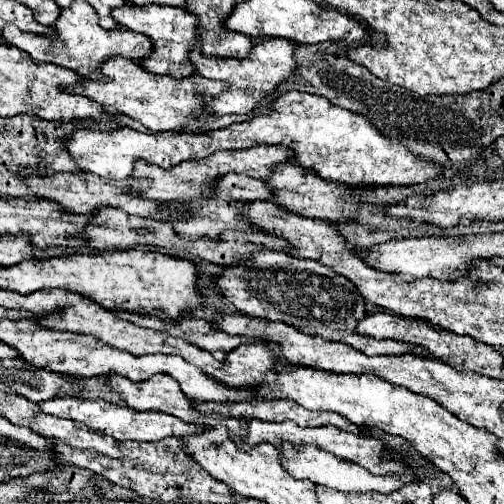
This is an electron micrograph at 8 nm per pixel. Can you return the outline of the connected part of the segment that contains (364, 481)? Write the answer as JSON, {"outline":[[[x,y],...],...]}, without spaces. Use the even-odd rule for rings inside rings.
{"outline":[[[283,445],[281,449],[281,463],[283,467],[295,477],[295,479],[309,479],[313,483],[321,483],[327,485],[331,489],[339,489],[343,493],[363,493],[363,491],[379,491],[379,493],[393,493],[399,487],[403,487],[405,483],[411,483],[413,479],[419,479],[419,475],[415,477],[413,473],[407,475],[385,475],[385,477],[377,477],[371,475],[367,469],[349,463],[349,461],[339,461],[335,457],[331,457],[331,453],[317,449],[313,445],[305,445],[301,451],[295,451],[291,445]]]}

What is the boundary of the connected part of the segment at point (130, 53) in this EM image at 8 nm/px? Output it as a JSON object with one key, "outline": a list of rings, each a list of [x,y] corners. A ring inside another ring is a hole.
{"outline":[[[75,1],[71,7],[61,9],[61,15],[57,19],[57,39],[25,33],[25,31],[19,31],[17,27],[5,27],[1,35],[9,45],[27,51],[35,61],[73,69],[85,79],[95,79],[95,81],[103,81],[103,73],[99,73],[99,65],[103,65],[103,61],[111,57],[127,57],[127,59],[139,61],[151,55],[153,51],[153,41],[143,33],[135,33],[129,29],[113,29],[113,31],[101,29],[97,23],[95,9],[91,9],[91,5],[85,1]]]}

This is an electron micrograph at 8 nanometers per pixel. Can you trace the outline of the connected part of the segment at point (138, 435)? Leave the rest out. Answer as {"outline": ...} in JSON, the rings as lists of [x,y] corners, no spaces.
{"outline":[[[65,397],[65,399],[51,399],[39,403],[41,409],[49,415],[57,415],[63,419],[73,419],[79,423],[85,423],[89,429],[109,435],[117,441],[161,441],[165,437],[189,437],[193,433],[205,433],[207,425],[193,425],[185,423],[173,415],[159,413],[159,411],[135,411],[125,405],[115,405],[103,399],[75,399],[75,397]]]}

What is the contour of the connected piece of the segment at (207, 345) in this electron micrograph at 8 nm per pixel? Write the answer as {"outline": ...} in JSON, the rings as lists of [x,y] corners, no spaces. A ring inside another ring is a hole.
{"outline":[[[115,313],[117,317],[121,317],[121,319],[127,319],[127,321],[131,321],[131,323],[135,323],[135,325],[141,325],[141,327],[151,327],[151,329],[155,329],[155,331],[163,331],[163,333],[167,333],[167,335],[173,335],[173,337],[181,337],[181,339],[185,339],[185,341],[189,341],[189,343],[193,343],[193,345],[197,345],[199,349],[207,349],[215,359],[219,359],[219,361],[225,361],[225,357],[227,357],[227,353],[231,353],[231,349],[235,349],[237,345],[247,345],[247,343],[265,343],[265,345],[269,345],[267,341],[263,341],[263,339],[247,339],[247,337],[239,337],[239,335],[229,335],[229,333],[225,333],[225,331],[221,331],[221,329],[215,329],[213,327],[213,323],[211,321],[205,321],[205,319],[197,319],[197,317],[181,317],[179,319],[179,323],[175,325],[175,327],[167,327],[167,325],[163,325],[163,321],[159,321],[159,319],[153,319],[153,317],[139,317],[139,315],[129,315],[129,313]]]}

